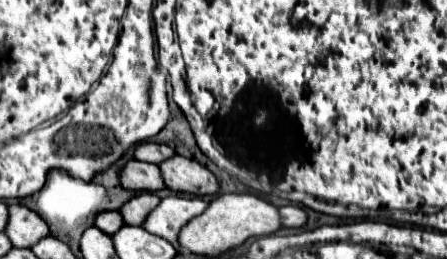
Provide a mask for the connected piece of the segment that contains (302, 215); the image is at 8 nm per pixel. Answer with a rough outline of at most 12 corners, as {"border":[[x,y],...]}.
{"border":[[297,205],[279,207],[283,227],[301,227],[307,213]]}

